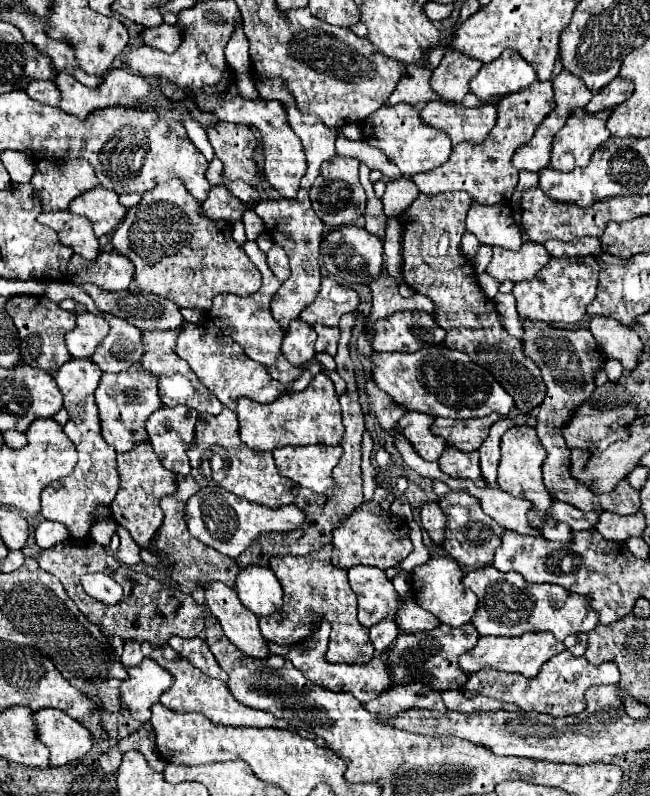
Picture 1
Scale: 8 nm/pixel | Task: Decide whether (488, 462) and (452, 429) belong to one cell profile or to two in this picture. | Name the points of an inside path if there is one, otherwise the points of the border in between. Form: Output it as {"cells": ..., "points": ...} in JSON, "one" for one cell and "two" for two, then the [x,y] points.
{"cells":"two","points":[[478,451],[482,447],[482,444],[486,441],[486,438],[488,438],[490,428],[496,422],[503,420],[505,417]]}

